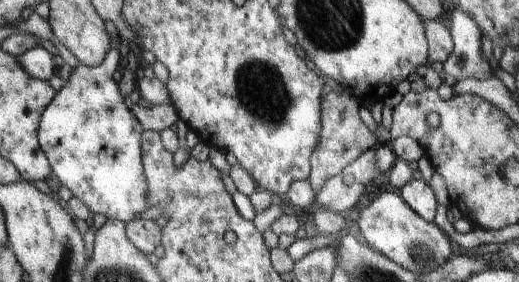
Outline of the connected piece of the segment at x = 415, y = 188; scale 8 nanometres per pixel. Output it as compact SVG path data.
M416 176L399 190L402 201L405 201L410 209L413 209L422 219L430 223L434 222L434 216L438 211L438 201L432 188L424 179Z

